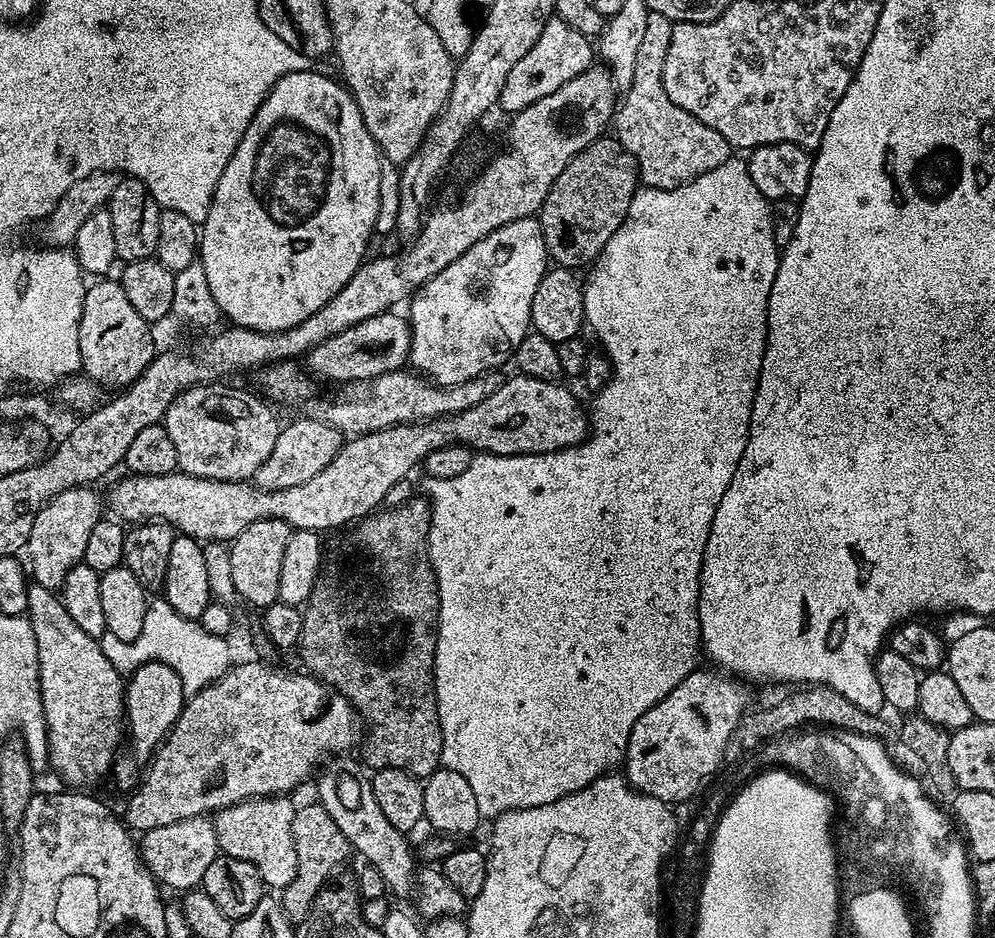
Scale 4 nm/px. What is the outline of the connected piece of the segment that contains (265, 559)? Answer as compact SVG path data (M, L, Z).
M282 520L254 522L230 542L228 549L234 590L241 601L265 610L279 601L278 582L282 575L282 558L286 555L286 542L290 542L294 529Z

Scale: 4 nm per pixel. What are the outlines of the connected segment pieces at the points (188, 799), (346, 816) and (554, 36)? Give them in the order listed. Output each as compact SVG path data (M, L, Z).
M272 662L233 666L223 676L219 676L210 686L206 686L202 691L196 692L195 695L187 699L183 710L180 711L180 717L176 720L176 725L168 731L167 736L157 747L146 771L143 773L142 779L139 781L138 787L129 795L133 796L129 798L124 812L122 811L122 819L133 833L143 834L150 830L158 830L158 826L170 826L170 822L182 822L186 818L215 814L222 811L223 808L229 808L243 800L292 794L292 791L299 784L306 783L308 779L311 781L317 769L329 758L335 757L337 754L351 753L348 751L355 744L357 747L361 743L366 732L365 725L362 723L360 715L356 713L354 705L342 693L329 688L327 684L317 680L315 676L307 671L287 672L284 668L275 668L274 665L268 663Z
M332 758L323 765L319 773L320 781L319 776L315 781L316 792L320 795L317 796L318 802L345 834L351 844L351 851L360 860L370 862L370 866L374 866L374 870L382 874L385 889L391 895L393 892L396 896L411 897L416 886L418 867L413 845L412 848L408 845L409 837L405 833L394 830L394 826L386 822L386 814L382 814L377 800L374 799L369 773L362 767L361 761L348 759L352 758Z
M558 18L548 20L542 26L542 34L538 34L538 42L510 70L510 78L506 78L506 86L502 86L499 107L505 108L508 114L521 112L526 106L538 102L538 98L546 98L558 90L558 86L566 86L570 78L578 78L586 69L593 67L594 44L589 37L578 34L574 26L566 26Z

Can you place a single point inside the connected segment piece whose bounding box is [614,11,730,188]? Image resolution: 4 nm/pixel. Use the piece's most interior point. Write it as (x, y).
(671, 147)

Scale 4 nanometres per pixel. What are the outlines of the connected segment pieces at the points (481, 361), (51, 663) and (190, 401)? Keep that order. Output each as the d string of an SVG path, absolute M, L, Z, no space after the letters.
M536 216L518 218L498 226L486 238L474 242L462 258L450 262L442 274L434 274L416 291L410 301L410 323L412 325L412 351L410 364L415 371L425 375L435 384L454 386L470 382L474 378L499 369L513 359L516 347L532 328L532 303L538 282L542 282L550 267L548 247Z
M32 582L28 585L28 611L26 613L29 622L32 623L34 630L34 642L38 642L38 674L40 675L40 697L42 698L42 710L44 711L44 722L48 727L48 754L50 764L53 769L64 775L65 785L68 786L88 786L84 784L96 784L104 775L111 773L114 768L114 761L117 759L118 753L121 751L122 745L126 740L126 680L118 669L114 666L114 662L110 662L110 658L106 658L106 654L102 654L102 646L99 640L90 638L90 634L84 633L74 618L70 618L70 610L66 610L63 599L53 589L42 586L41 584Z
M213 382L196 384L174 398L162 423L178 450L179 471L211 480L251 481L255 477L258 466L270 458L282 424L272 413L273 405L253 392Z

